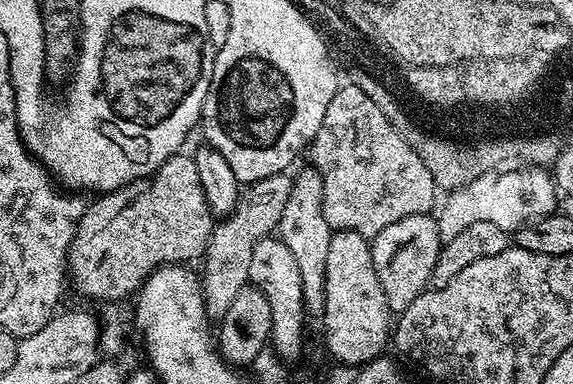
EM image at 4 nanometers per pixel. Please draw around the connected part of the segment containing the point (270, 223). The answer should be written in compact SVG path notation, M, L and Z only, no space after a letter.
M284 171L254 181L240 192L239 202L234 211L212 228L211 238L203 256L201 284L203 301L206 303L208 314L211 314L214 320L223 319L239 291L248 284L255 242L263 237L272 236L278 230L281 211L285 211L285 203L289 200L292 180L292 174Z

